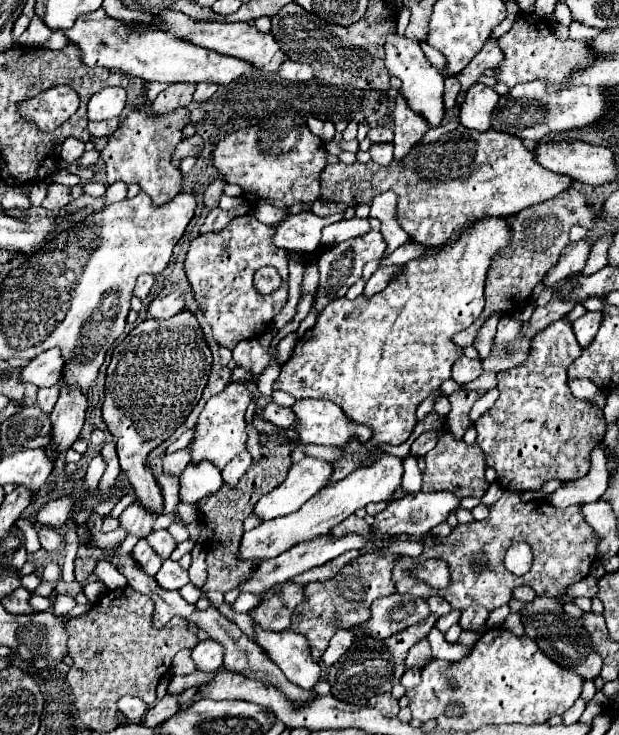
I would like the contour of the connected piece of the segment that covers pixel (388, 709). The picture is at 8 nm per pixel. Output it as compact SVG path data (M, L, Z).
M390 693L374 695L372 699L368 699L368 705L374 707L374 709L380 709L384 715L390 715L390 717L396 717L398 711L400 711L398 701L394 701L394 697Z

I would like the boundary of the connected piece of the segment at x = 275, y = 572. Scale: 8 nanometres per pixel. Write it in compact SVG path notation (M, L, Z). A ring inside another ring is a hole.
M322 535L322 537L316 537L312 541L304 541L304 543L298 543L294 547L290 547L288 551L284 551L282 555L274 557L274 559L266 559L260 563L260 567L252 573L250 579L246 579L242 585L240 585L240 591L252 591L252 593L264 593L268 591L272 585L276 583L282 583L294 575L300 575L316 565L324 565L328 561L332 561L334 557L350 551L350 549L362 549L366 545L367 540L362 535L344 535L344 537L334 537L334 535Z

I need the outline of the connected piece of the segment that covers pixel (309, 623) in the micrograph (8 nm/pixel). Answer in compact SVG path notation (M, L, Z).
M372 553L372 555L356 557L348 565L344 565L336 573L336 577L320 583L308 583L304 587L304 601L292 611L290 629L294 633L304 635L310 641L314 661L320 661L320 657L328 647L330 637L336 633L338 627L350 629L356 623L368 621L372 601L396 593L396 585L392 581L392 567L400 557L402 557L400 553L390 553L390 555Z

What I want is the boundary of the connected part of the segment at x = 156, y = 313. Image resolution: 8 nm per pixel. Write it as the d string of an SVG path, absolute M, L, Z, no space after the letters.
M174 291L174 293L166 295L164 299L154 299L152 305L148 307L148 313L154 319L170 319L180 311L184 311L184 295L182 295L182 291Z

